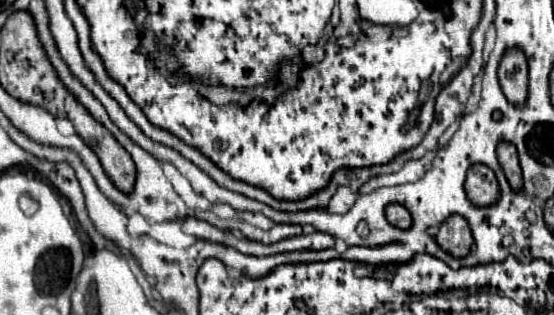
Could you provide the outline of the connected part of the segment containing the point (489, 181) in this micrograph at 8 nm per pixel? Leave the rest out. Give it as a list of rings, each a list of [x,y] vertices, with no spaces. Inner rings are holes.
[[[474,164],[468,174],[466,174],[466,184],[464,184],[464,190],[466,190],[466,196],[468,200],[482,208],[482,206],[490,206],[498,200],[500,196],[500,188],[498,188],[498,182],[496,182],[496,176],[494,172],[484,166],[484,164]]]

